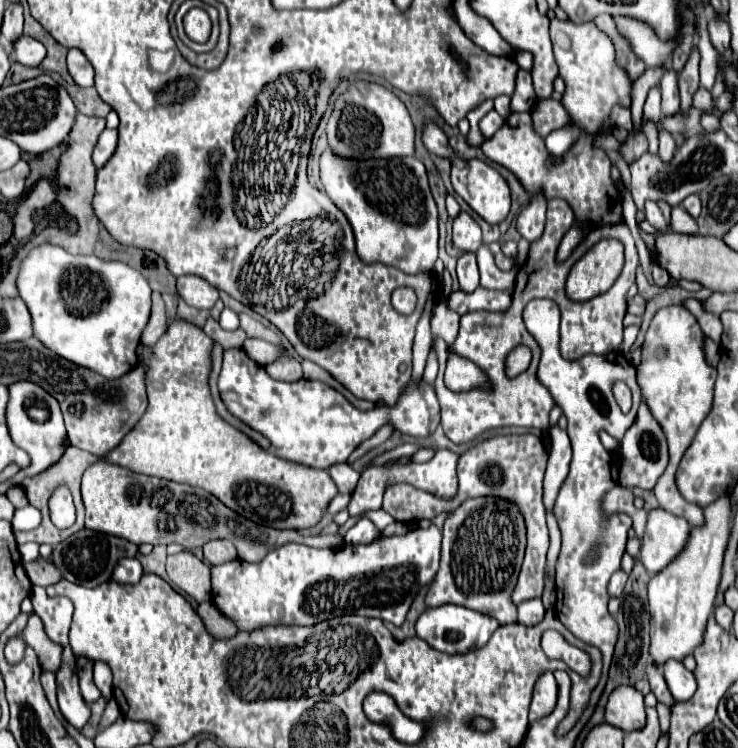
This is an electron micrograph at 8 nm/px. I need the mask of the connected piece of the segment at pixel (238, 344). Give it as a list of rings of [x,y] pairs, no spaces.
[[[212,320],[212,330],[210,330],[210,338],[216,340],[222,348],[242,348],[242,342],[246,338],[244,330],[234,330],[234,332],[226,332],[220,328],[220,324],[214,324]]]

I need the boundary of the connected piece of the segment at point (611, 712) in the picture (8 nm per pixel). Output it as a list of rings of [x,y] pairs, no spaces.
[[[632,686],[616,688],[608,698],[606,722],[624,732],[642,730],[646,726],[644,696]]]

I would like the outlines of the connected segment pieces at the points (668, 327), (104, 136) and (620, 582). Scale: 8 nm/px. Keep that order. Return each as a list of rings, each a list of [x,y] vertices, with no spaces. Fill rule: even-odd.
[[[682,304],[660,308],[650,322],[646,342],[642,346],[642,362],[638,366],[638,384],[642,388],[642,396],[646,398],[654,418],[662,424],[670,448],[670,464],[654,486],[654,494],[664,510],[672,512],[674,516],[686,518],[694,528],[700,528],[704,524],[704,510],[682,498],[674,484],[674,472],[686,448],[692,444],[698,426],[712,408],[716,370],[710,368],[704,360],[702,338],[704,334],[700,332],[698,322],[688,308],[684,308]]]
[[[106,128],[100,134],[100,140],[98,140],[96,148],[94,148],[94,164],[98,164],[98,168],[106,166],[106,162],[114,156],[116,146],[118,146],[118,130]]]
[[[618,568],[610,580],[610,596],[622,596],[626,580],[628,580],[628,574],[622,568]]]

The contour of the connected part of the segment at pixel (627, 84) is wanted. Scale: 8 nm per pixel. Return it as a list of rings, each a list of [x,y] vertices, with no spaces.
[[[550,20],[550,40],[554,58],[560,70],[560,78],[566,82],[562,94],[562,106],[570,116],[570,122],[546,136],[546,148],[550,154],[566,154],[580,136],[594,136],[610,120],[614,106],[630,108],[632,104],[632,78],[618,68],[616,50],[610,36],[602,34],[594,24],[572,24],[568,20]]]

